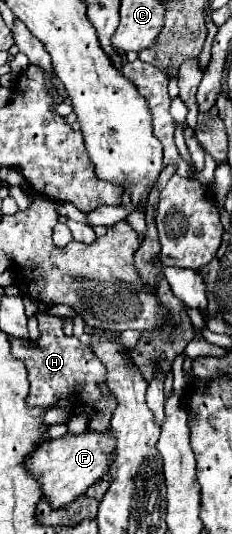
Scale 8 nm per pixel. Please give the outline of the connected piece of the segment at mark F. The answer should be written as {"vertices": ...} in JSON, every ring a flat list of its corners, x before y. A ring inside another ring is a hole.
{"vertices":[[89,431,81,435,67,433,65,437,41,443,33,453,25,457,23,465,39,481,41,495,43,499,47,499,49,507,59,509,73,503,79,495,85,493,85,489,89,489,95,481,99,481,105,475,105,471,109,469,113,447,115,441,109,439,107,433,89,433]]}

